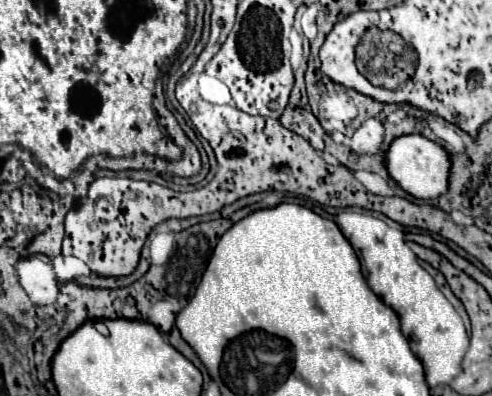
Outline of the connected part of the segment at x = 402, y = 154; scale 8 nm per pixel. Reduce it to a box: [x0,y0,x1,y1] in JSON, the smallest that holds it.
[384,135,450,199]

